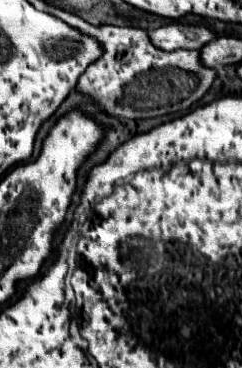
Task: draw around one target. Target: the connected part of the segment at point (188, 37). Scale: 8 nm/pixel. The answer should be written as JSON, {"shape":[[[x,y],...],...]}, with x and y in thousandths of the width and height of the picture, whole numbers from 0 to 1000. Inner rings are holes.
{"shape":[[[698,63],[698,68],[616,84],[616,111],[665,139],[822,133],[839,128],[839,117],[864,117],[872,106],[888,106],[888,90],[831,68]]]}

